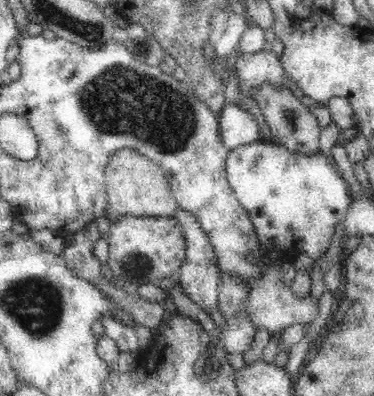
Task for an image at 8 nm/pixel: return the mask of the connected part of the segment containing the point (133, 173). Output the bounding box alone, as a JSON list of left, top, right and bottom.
[105,149,178,221]

